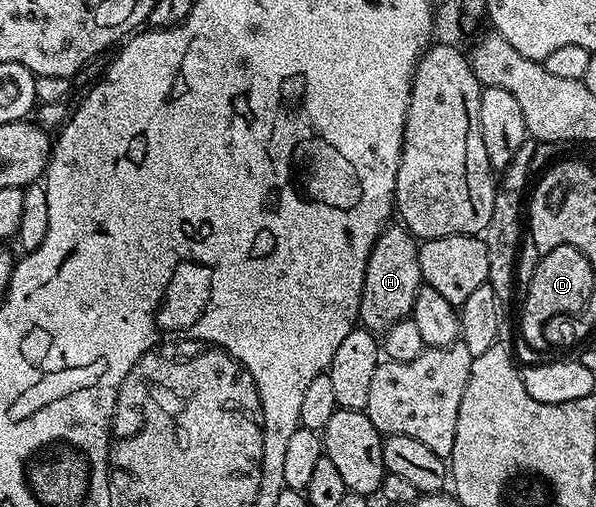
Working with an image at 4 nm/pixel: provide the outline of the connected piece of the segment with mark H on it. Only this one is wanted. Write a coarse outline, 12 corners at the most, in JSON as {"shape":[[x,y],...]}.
{"shape":[[393,223],[367,259],[359,321],[384,335],[423,284],[412,233]]}

